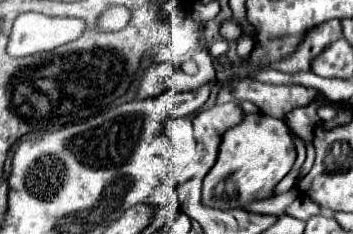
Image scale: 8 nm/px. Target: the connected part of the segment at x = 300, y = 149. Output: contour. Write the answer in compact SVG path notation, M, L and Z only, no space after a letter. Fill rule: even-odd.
M290 130L290 135L294 140L294 145L296 146L296 151L297 151L297 158L292 170L298 170L302 167L306 159L306 147L304 142L302 142L302 140L300 140L300 138L298 138L298 136L296 136L291 130Z

